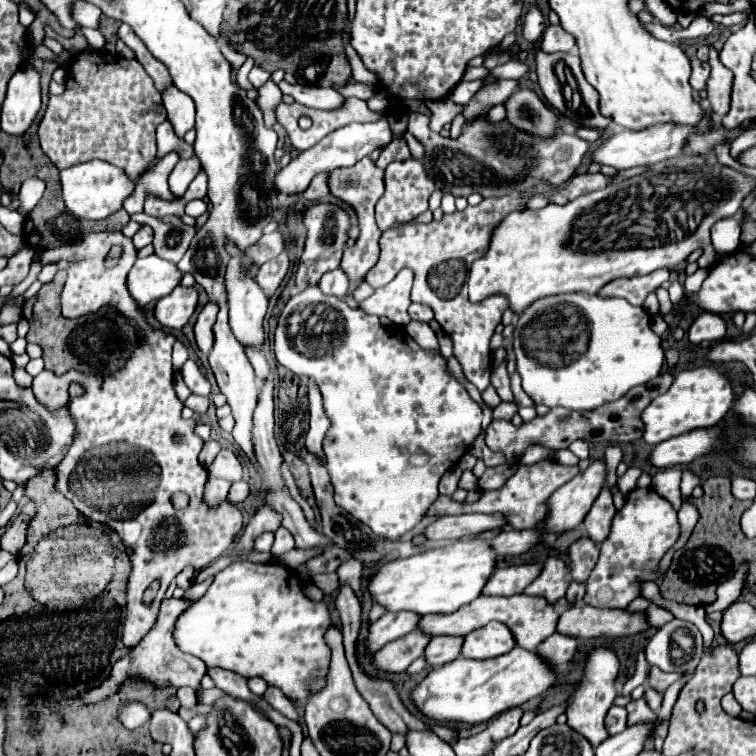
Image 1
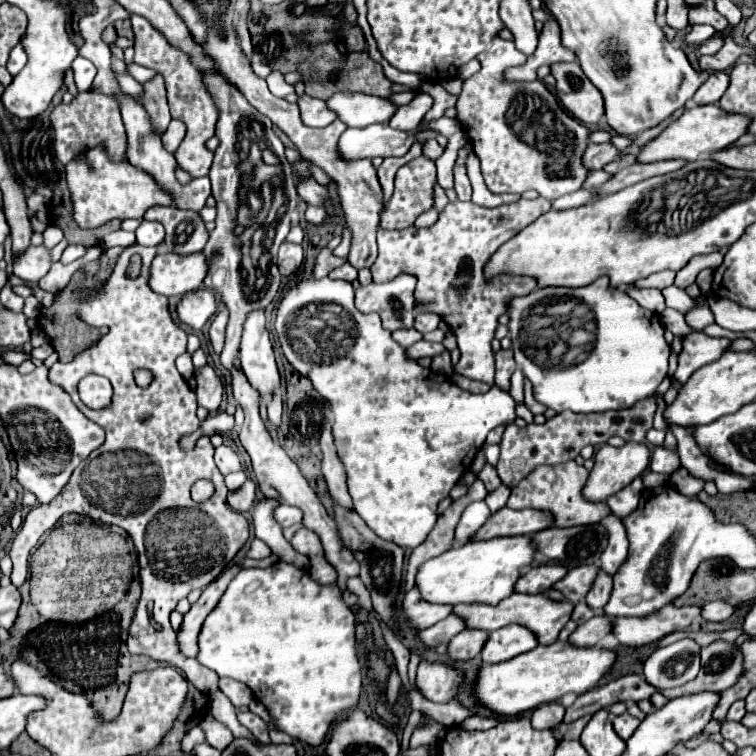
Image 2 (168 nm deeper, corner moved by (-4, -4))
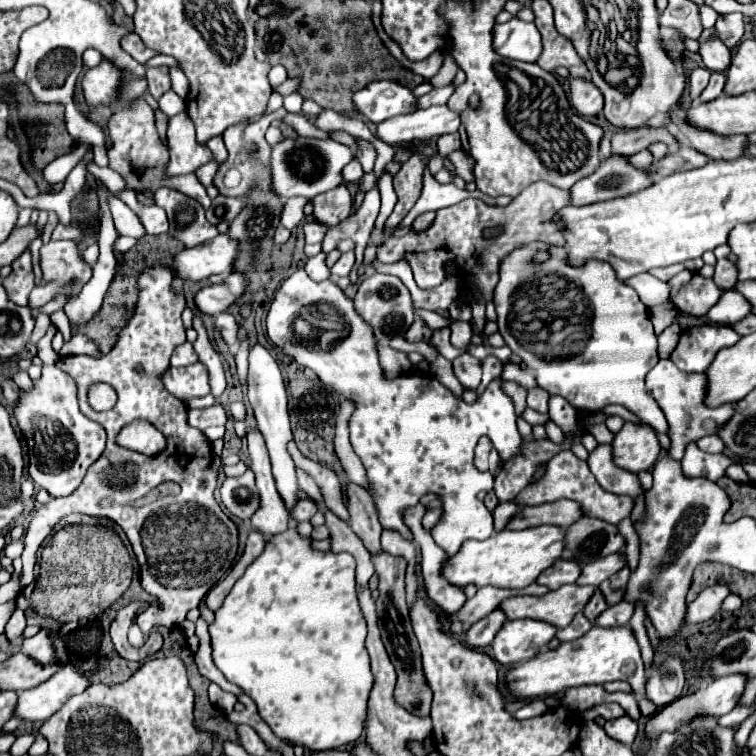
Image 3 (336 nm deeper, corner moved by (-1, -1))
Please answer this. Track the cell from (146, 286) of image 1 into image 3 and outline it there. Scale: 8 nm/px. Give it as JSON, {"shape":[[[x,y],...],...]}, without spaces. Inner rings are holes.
{"shape":[[[217,235],[205,245],[183,249],[173,255],[171,269],[183,281],[203,281],[211,275],[231,273],[231,261],[237,253],[237,241]]]}

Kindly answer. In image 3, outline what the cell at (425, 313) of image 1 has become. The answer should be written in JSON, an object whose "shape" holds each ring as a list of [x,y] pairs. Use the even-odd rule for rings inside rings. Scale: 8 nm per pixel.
{"shape":[[[415,317],[411,329],[405,333],[407,341],[429,341],[433,335],[433,331],[427,327],[427,323],[421,317]]]}

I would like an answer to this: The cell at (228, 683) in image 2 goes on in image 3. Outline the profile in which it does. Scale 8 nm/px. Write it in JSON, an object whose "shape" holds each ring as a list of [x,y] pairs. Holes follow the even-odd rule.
{"shape":[[[203,619],[197,621],[197,631],[195,631],[195,635],[199,637],[199,649],[197,649],[197,653],[195,653],[195,665],[197,665],[199,673],[205,675],[209,681],[217,683],[221,689],[233,693],[235,697],[243,695],[243,689],[237,687],[237,685],[233,685],[233,683],[229,683],[229,681],[225,679],[225,675],[213,665],[213,661],[211,661],[211,643],[209,643],[209,633],[207,633],[207,623],[205,623]]]}

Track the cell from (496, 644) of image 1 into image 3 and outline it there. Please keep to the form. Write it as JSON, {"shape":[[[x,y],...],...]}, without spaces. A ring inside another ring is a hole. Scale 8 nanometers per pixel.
{"shape":[[[515,619],[503,623],[491,647],[493,659],[501,665],[515,665],[535,657],[553,637],[557,629],[535,619]]]}

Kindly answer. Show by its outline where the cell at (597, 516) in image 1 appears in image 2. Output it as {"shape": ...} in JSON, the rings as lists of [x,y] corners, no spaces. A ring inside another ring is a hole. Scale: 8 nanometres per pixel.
{"shape":[[[610,514],[608,518],[602,520],[602,526],[608,530],[608,546],[600,556],[600,568],[614,576],[614,572],[618,572],[618,568],[624,564],[626,556],[628,556],[628,538],[626,538],[626,530],[622,520],[618,520],[614,514]]]}

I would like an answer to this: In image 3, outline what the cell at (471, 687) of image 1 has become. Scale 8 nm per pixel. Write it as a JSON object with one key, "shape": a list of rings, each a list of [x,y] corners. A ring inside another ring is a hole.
{"shape":[[[591,627],[583,637],[575,641],[565,641],[557,649],[545,649],[533,659],[511,667],[505,675],[507,691],[521,701],[545,699],[561,691],[567,691],[571,687],[603,685],[607,681],[617,681],[617,679],[627,681],[639,697],[645,697],[645,681],[647,681],[645,665],[641,659],[637,639],[629,627],[617,627],[617,629]]]}

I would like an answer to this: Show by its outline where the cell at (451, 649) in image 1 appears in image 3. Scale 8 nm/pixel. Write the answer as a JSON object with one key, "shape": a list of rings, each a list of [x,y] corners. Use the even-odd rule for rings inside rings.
{"shape":[[[495,609],[489,617],[477,621],[477,623],[473,623],[471,627],[465,629],[465,643],[467,643],[469,647],[473,647],[473,649],[489,645],[489,643],[493,641],[495,633],[499,631],[499,627],[503,625],[503,621],[505,621],[503,611]]]}

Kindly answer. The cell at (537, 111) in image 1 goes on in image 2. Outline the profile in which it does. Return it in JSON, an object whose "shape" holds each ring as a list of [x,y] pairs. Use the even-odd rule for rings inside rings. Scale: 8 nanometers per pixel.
{"shape":[[[494,38],[490,48],[480,52],[478,62],[482,64],[482,70],[464,80],[462,94],[454,108],[456,120],[462,124],[474,154],[480,158],[488,190],[494,194],[522,194],[526,190],[536,190],[548,200],[578,190],[590,172],[582,164],[584,150],[590,142],[590,130],[564,112],[542,80],[506,80],[506,68],[526,62],[526,56],[520,54],[510,40]]]}

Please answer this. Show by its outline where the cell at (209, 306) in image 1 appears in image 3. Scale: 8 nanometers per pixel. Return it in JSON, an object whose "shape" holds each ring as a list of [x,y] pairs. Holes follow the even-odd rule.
{"shape":[[[227,311],[219,313],[215,319],[215,327],[219,329],[219,333],[227,345],[233,345],[237,341],[237,321],[231,313],[227,313]]]}

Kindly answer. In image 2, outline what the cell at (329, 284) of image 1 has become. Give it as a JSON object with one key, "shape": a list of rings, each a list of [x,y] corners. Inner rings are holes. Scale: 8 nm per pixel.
{"shape":[[[344,262],[344,264],[342,264],[342,266],[338,266],[336,270],[332,270],[328,276],[330,276],[330,278],[334,278],[334,280],[348,280],[348,282],[356,282],[356,278],[358,278],[358,270],[356,270],[352,264]]]}

